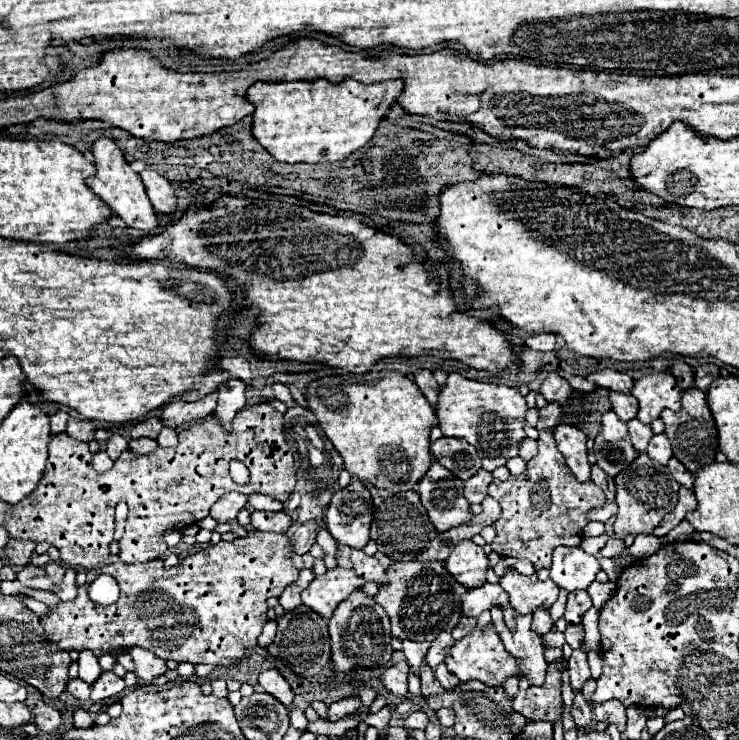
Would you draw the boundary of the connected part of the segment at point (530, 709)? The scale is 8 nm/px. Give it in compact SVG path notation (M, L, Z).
M558 659L548 663L546 681L540 687L520 689L512 699L514 711L524 715L530 721L552 721L556 723L564 713L564 703L560 695L562 673L566 669L566 661Z

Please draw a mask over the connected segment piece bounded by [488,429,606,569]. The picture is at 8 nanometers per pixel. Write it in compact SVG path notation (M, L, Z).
M542 429L538 437L538 455L526 463L526 471L508 481L494 479L488 493L500 503L502 515L494 521L496 537L492 549L498 555L528 559L536 569L550 567L550 551L558 545L576 547L582 541L582 529L588 525L588 513L606 503L604 491L594 481L580 483L566 467L556 449L550 429Z

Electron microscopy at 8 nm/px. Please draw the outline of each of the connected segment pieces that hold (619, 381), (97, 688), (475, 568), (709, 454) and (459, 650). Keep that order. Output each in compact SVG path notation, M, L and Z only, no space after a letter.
M600 369L596 373L590 373L588 379L596 383L598 387L606 387L612 391L630 391L632 389L632 379L628 373L618 373L614 369Z
M104 671L94 683L92 683L92 701L102 701L112 695L118 695L124 689L124 681L116 677L112 671Z
M462 541L452 549L450 557L444 561L444 567L458 583L470 589L486 581L488 557L474 541Z
M690 387L686 391L682 391L682 399L680 401L682 401L682 409L680 411L664 409L660 413L660 419L666 425L664 433L668 435L668 439L672 443L674 457L680 459L680 463L684 463L690 473L696 473L698 467L714 461L714 455L718 451L718 433L716 433L716 425L714 425L714 419L710 415L704 391L698 391L696 387Z
M490 623L486 629L472 629L466 637L458 639L452 647L452 651L446 657L446 667L450 673L454 673L460 681L470 681L470 679L478 679L486 685L496 685L502 687L506 683L508 677L518 677L520 675L520 667L518 667L518 659L514 655L510 655L504 647L502 641L498 639L498 633L494 629L494 623Z

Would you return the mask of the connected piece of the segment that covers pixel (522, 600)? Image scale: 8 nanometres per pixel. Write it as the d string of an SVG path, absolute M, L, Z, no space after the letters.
M508 569L500 577L500 585L510 595L510 605L518 613L532 613L534 607L540 605L552 607L552 603L558 599L558 585L552 579L532 583L514 569Z

